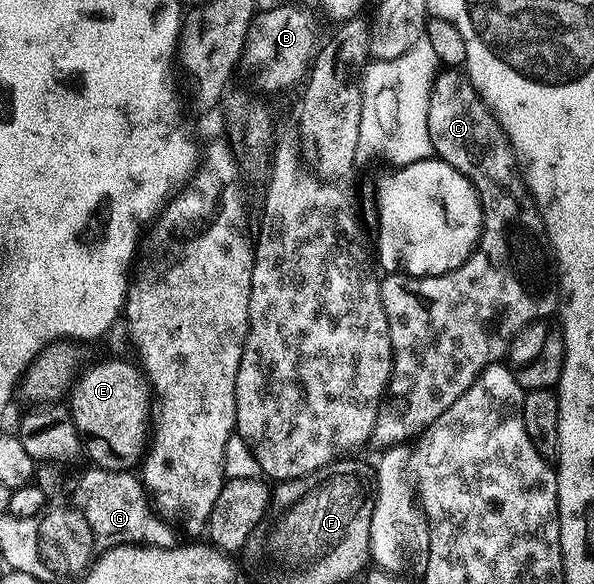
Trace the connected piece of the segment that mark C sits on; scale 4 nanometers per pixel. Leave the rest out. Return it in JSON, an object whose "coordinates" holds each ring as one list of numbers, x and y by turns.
{"coordinates":[[442,69,435,74,434,82,430,84,430,100,428,101,428,137,432,139,432,145,434,146,434,155,437,158,444,160,448,165,452,165,452,169,456,169,461,175,463,175,466,180,474,186,475,190,478,191,478,200,482,203,482,236,478,239,478,245,475,247,474,252,471,253,469,257,464,261,464,265,460,265,456,269,452,269,448,273,444,273,443,275,424,275,424,276,416,276,416,275,407,275,405,273,390,273,385,276,381,280,382,288,380,289,380,297,382,298,382,304,384,305,384,313,388,317,388,333,390,334,390,340,392,341,392,353,394,354,394,367,390,371,390,386,386,389,386,394,382,400,382,404,378,407,378,416,376,417,376,425,374,426,374,437,372,440,373,446,378,446,378,449,385,449,388,447,394,447,397,445,405,444,408,438,411,439,414,436,417,436,419,432,425,430,427,425,432,421,436,421,436,417,440,417,440,413,444,413,444,409,448,409,448,405,452,405,452,401,456,401,456,397,460,397,464,392,470,388,472,385,472,381,476,381,476,377,481,371,483,371,490,363,501,363,503,360,509,356,510,353,510,342,515,339,516,336,527,327,529,323,537,323,539,321,546,321,551,318,550,314,557,312,560,307,560,280,558,278,558,265,554,257,554,250,552,249,552,245,550,244,550,238,548,237,548,233,546,232,546,226,544,225,544,221,542,220,542,214,538,212,538,206,536,205,536,201,530,195,530,190,526,187,526,183,522,180,521,174,518,170,518,158,514,156,514,151,510,147,510,142,508,141,508,137,504,133,504,129,500,126,500,124,496,121,496,117,491,113,488,109,488,105,483,101,481,97,478,95,478,90,472,85,472,81,470,80,469,75,463,73,458,69]]}

